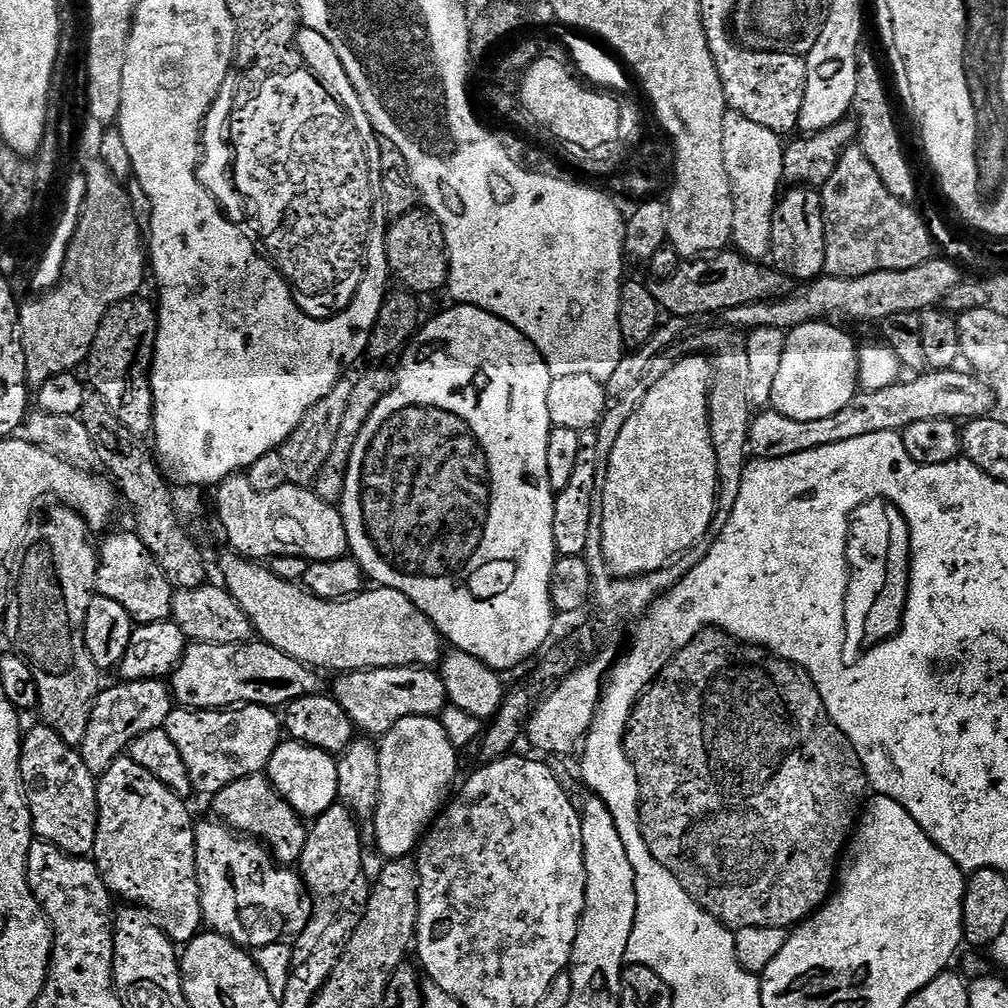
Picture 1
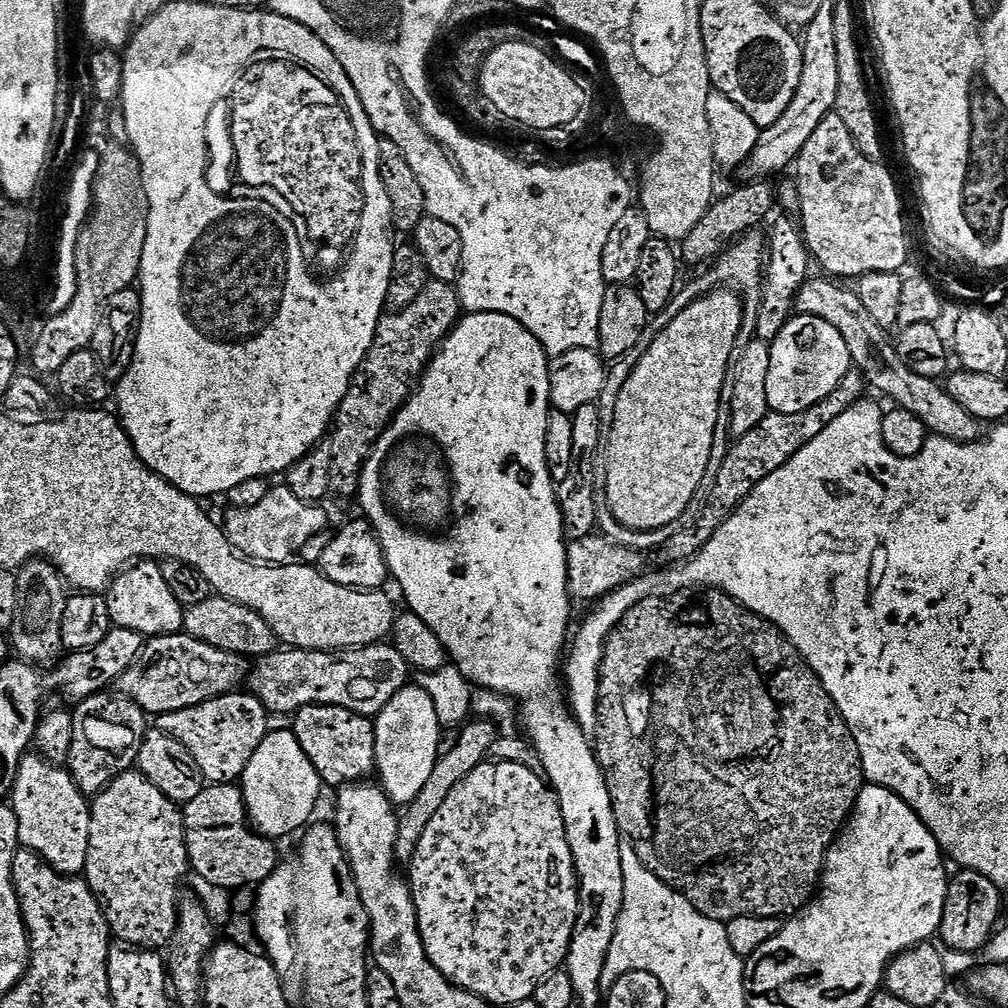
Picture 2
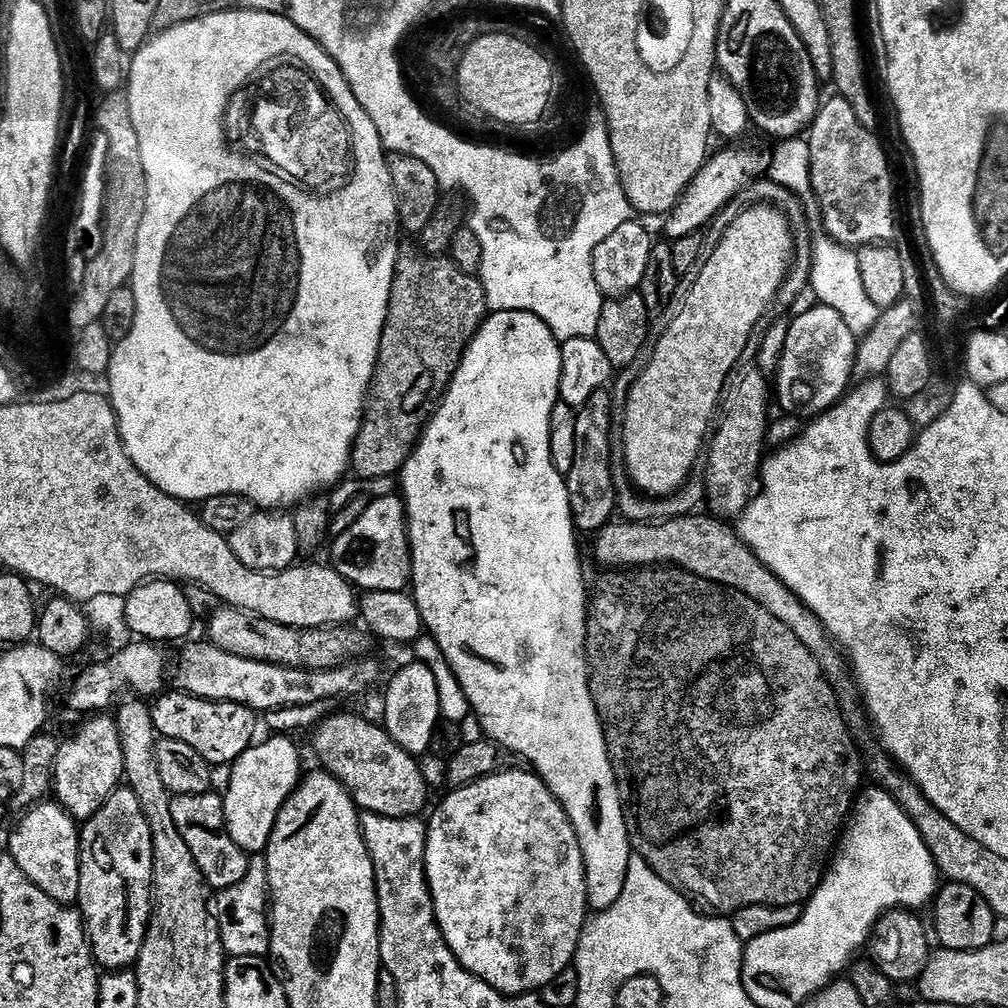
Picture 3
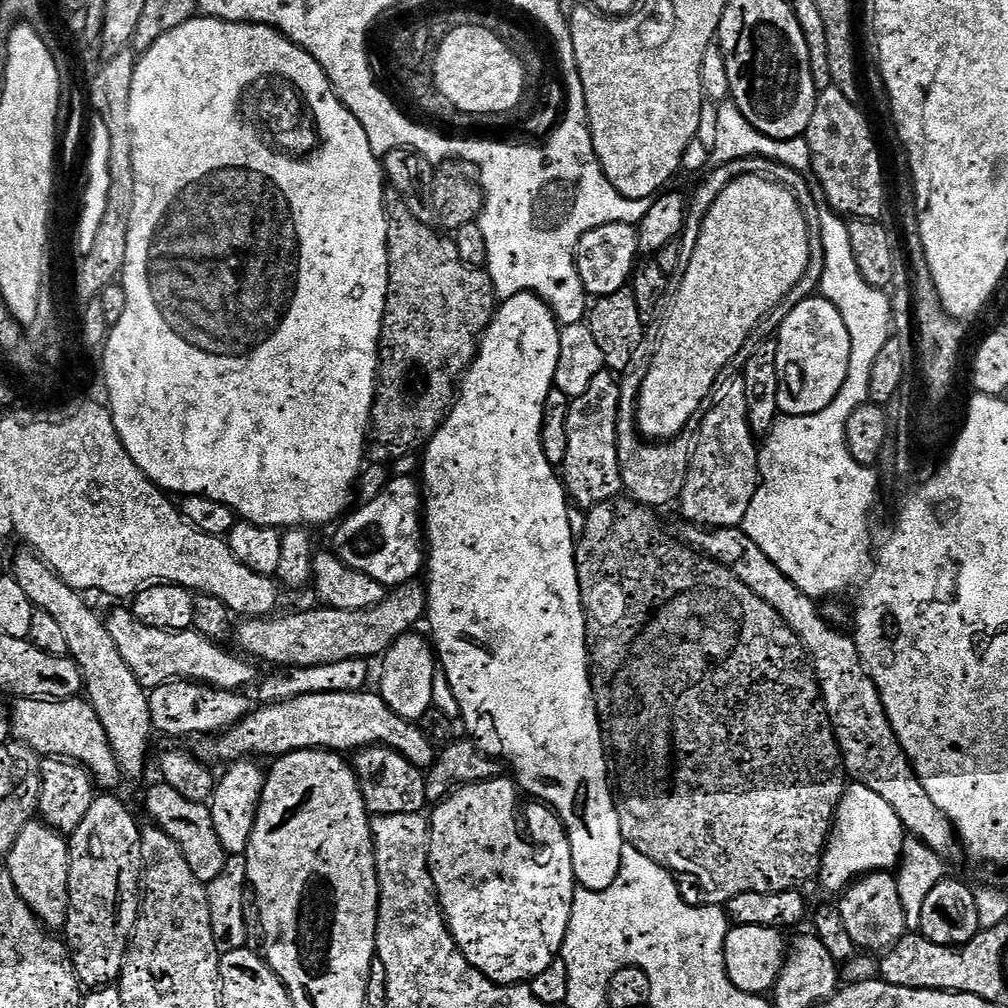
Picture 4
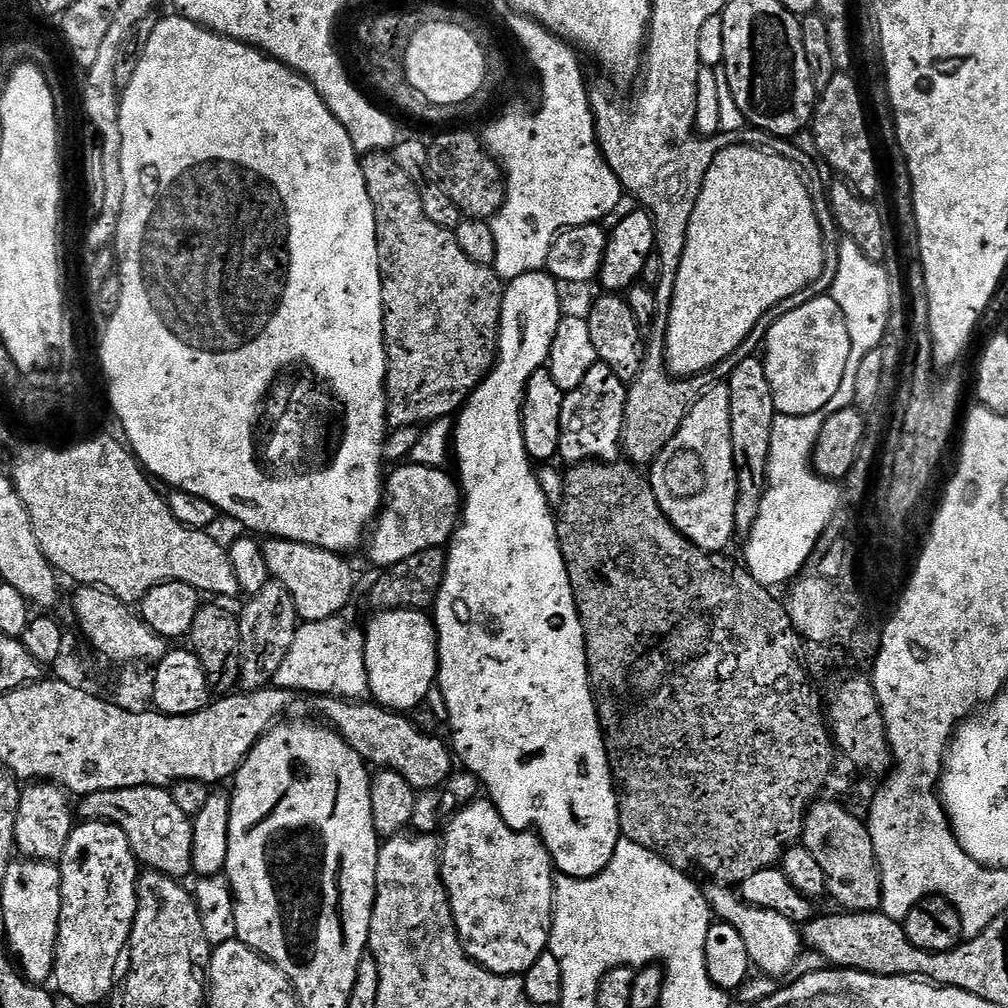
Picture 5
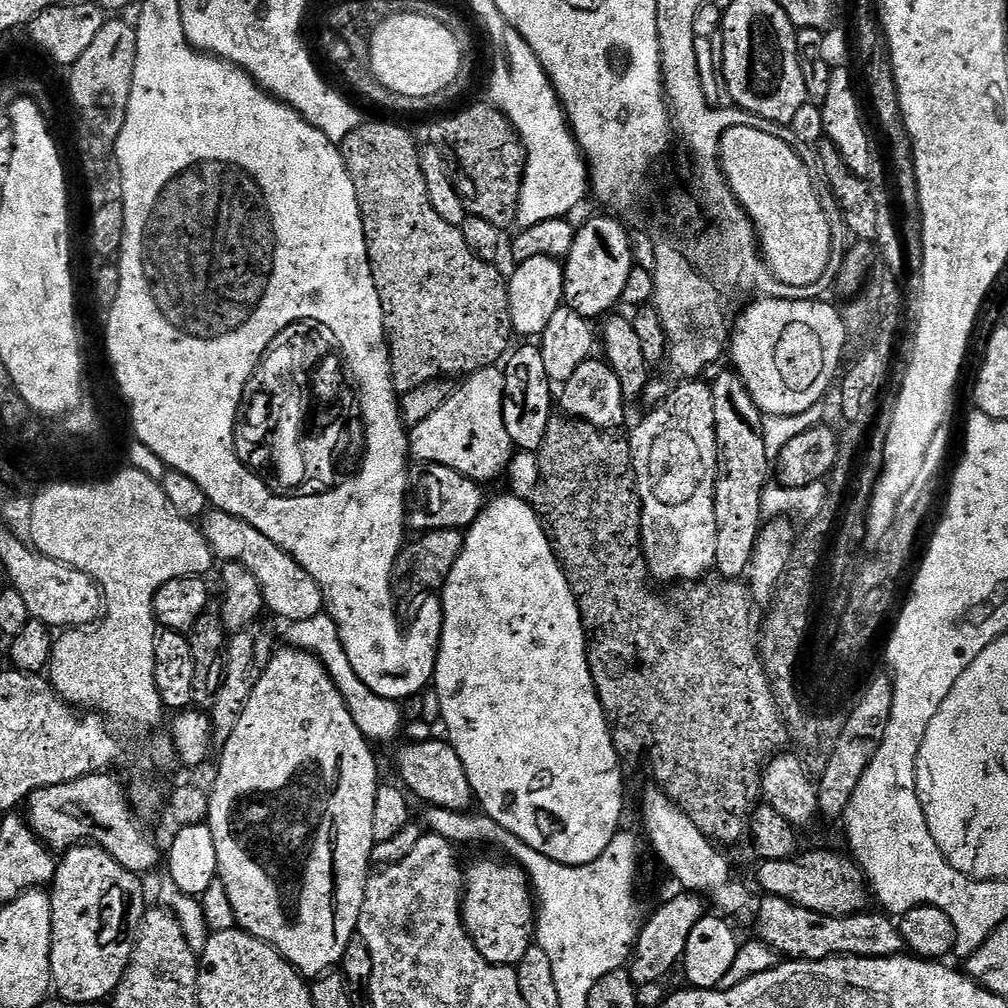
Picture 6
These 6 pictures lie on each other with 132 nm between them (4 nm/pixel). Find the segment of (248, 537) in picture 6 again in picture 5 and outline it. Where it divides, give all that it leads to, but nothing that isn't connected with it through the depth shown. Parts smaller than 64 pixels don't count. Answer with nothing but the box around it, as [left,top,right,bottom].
[262,538,356,622]

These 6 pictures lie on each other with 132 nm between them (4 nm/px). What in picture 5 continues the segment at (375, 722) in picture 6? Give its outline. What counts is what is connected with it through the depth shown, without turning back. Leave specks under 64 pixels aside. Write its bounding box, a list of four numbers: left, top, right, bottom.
[272,614,370,702]

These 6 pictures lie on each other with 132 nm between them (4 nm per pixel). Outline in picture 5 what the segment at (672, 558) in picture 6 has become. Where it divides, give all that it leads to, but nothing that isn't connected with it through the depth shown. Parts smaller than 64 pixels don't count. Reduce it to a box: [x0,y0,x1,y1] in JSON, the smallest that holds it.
[658,382,738,554]

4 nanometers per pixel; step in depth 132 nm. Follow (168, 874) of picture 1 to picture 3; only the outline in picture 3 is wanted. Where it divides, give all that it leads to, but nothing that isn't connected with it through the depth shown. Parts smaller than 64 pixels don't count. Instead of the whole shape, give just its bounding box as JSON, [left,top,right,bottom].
[78,786,154,970]

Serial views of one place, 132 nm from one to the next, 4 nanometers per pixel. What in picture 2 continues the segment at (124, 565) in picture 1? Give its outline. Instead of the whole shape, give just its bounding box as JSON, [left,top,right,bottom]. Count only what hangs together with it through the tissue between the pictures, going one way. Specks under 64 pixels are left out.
[106,562,186,637]

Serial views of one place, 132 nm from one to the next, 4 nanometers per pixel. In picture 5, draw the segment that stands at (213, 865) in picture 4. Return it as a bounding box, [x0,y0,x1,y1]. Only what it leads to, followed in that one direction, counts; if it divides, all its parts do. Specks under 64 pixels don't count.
[78,786,194,880]

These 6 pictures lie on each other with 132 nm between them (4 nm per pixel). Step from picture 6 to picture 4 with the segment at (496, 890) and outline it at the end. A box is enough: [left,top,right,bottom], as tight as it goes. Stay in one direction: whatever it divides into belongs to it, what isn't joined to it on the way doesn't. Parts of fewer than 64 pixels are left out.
[428,778,578,984]

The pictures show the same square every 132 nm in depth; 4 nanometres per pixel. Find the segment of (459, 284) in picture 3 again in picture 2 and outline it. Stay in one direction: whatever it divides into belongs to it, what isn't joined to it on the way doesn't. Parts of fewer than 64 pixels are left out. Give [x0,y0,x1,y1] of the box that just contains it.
[330,279,461,497]

